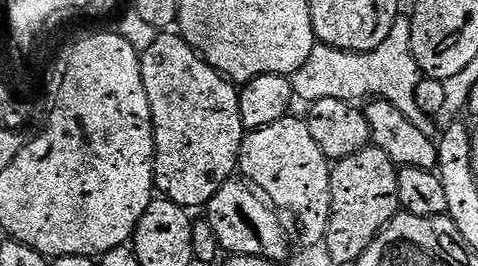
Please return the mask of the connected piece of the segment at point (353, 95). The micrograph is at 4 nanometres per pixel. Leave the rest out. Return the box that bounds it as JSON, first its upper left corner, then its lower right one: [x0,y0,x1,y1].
[292,26,424,123]

